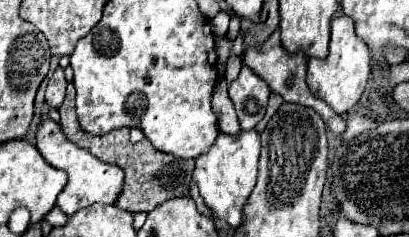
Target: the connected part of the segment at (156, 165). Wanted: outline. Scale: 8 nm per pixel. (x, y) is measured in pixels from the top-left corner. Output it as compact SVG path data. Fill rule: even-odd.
M68 84L66 90L66 100L60 106L60 126L64 136L68 136L68 140L72 140L76 146L92 152L98 160L102 162L110 162L120 166L126 172L126 182L124 182L124 190L116 202L118 208L136 214L136 212L150 212L156 206L164 204L166 200L178 198L178 196L188 196L190 190L190 182L192 182L192 170L194 170L194 162L182 160L182 158L172 158L172 154L164 154L154 150L154 146L144 138L138 144L132 144L128 138L128 128L120 128L120 130L112 130L106 136L90 136L86 134L76 118L76 108L74 108L74 84ZM172 164L172 168L168 168Z

